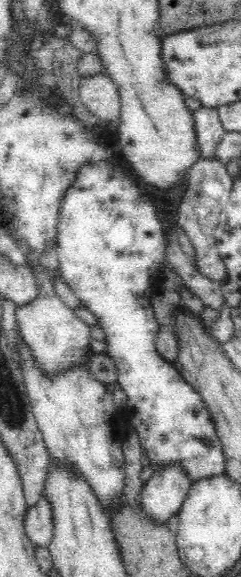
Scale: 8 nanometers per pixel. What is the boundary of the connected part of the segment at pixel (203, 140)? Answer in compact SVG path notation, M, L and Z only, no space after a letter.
M199 106L193 111L193 121L195 122L195 132L197 135L197 145L199 154L203 158L213 158L215 146L223 139L225 129L217 108Z

